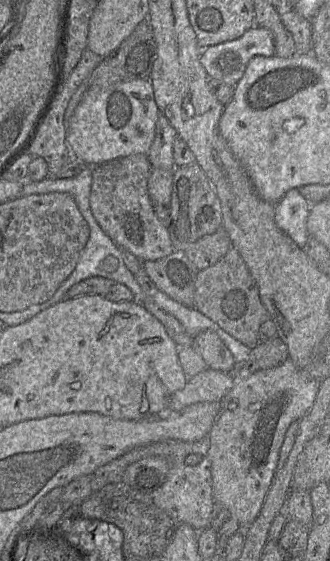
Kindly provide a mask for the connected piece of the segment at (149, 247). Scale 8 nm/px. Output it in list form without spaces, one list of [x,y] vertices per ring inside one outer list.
[[[144,154],[117,158],[92,167],[90,209],[100,228],[141,261],[156,261],[173,253],[168,230],[156,217],[148,194],[152,169]]]

